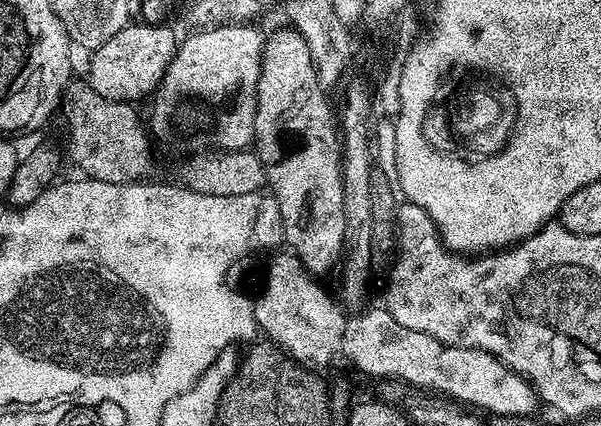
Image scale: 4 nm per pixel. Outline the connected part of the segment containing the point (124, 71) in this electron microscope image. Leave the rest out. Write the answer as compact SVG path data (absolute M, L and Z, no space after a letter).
M138 21L138 24L128 25L124 29L120 29L120 33L116 33L114 37L108 41L104 41L102 45L96 48L94 55L90 59L90 75L88 82L92 89L101 97L121 100L135 101L144 95L149 96L154 91L156 85L161 80L162 73L167 65L172 61L174 52L180 46L179 36L174 36L174 31L167 25L155 25L145 21Z

